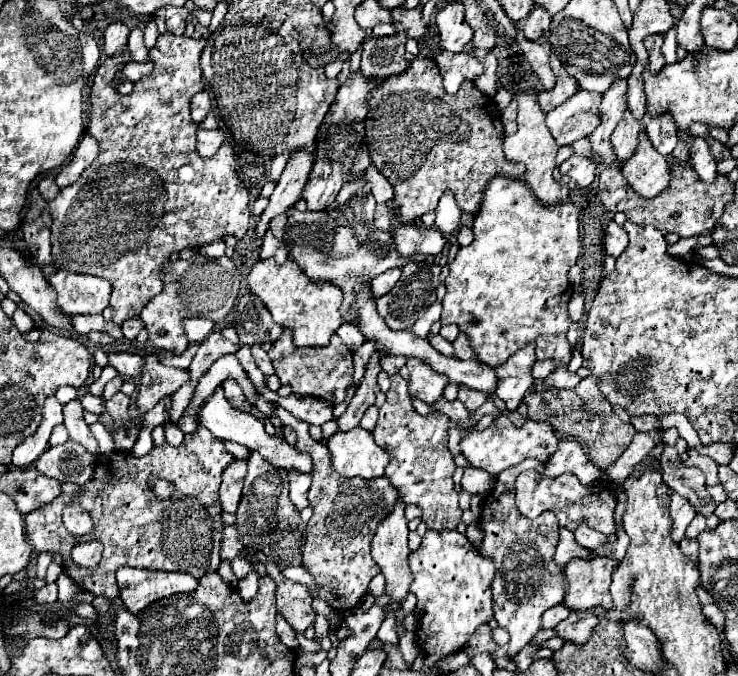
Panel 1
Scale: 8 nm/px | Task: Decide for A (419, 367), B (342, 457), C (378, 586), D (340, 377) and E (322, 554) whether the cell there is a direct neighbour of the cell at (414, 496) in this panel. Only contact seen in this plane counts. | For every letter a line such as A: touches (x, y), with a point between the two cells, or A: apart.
A: touches (407, 392)
B: touches (383, 449)
C: apart
D: apart
E: touches (395, 487)

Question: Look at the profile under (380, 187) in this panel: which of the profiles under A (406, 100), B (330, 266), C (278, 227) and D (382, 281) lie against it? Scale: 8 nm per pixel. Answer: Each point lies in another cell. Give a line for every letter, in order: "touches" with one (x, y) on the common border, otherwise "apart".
A: touches (385, 177)
B: touches (370, 187)
C: apart
D: apart

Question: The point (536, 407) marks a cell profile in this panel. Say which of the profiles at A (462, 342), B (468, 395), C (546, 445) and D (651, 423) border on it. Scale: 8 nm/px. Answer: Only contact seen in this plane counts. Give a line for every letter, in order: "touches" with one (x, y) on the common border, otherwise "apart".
A: apart
B: apart
C: touches (547, 423)
D: touches (633, 426)

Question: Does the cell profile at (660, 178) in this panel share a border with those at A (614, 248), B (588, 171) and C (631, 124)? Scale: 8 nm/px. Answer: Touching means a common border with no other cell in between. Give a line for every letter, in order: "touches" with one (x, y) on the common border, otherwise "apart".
A: apart
B: apart
C: touches (634, 149)

